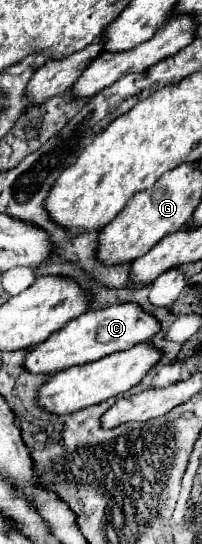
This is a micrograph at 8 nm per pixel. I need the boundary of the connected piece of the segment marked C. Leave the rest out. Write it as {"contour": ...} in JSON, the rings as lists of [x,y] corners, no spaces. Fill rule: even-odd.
{"contour":[[[118,304],[118,306],[94,310],[94,312],[84,312],[84,316],[74,318],[62,330],[54,332],[48,340],[34,346],[26,354],[22,366],[30,374],[52,376],[70,366],[88,364],[88,362],[100,360],[108,354],[128,350],[140,342],[148,342],[152,338],[152,334],[156,334],[158,330],[160,330],[158,320],[154,320],[154,316],[146,314],[138,304]]]}

